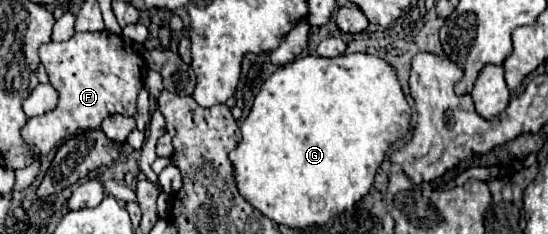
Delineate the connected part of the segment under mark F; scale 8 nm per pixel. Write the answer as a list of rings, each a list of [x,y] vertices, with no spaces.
[[[97,31],[97,33],[75,33],[69,41],[51,41],[39,47],[39,57],[43,67],[47,69],[49,83],[59,95],[57,107],[53,111],[47,111],[39,117],[29,117],[27,123],[21,129],[21,137],[27,141],[31,155],[35,161],[41,161],[47,157],[49,151],[57,149],[67,137],[79,133],[79,131],[91,131],[99,129],[103,119],[111,115],[125,115],[125,117],[137,117],[137,95],[143,89],[145,75],[147,75],[147,63],[139,49],[135,49],[131,43],[125,43],[121,35],[109,33],[109,31]]]

